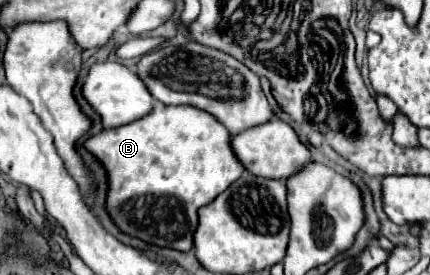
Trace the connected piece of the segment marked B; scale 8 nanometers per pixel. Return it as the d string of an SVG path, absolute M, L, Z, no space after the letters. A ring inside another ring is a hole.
M154 102L152 112L144 118L112 130L102 130L100 134L90 136L84 142L84 148L102 162L108 174L108 196L104 206L116 228L146 244L180 252L192 248L192 236L198 226L198 208L212 202L246 170L230 148L230 132L224 130L216 118L192 106L164 106L162 102Z

